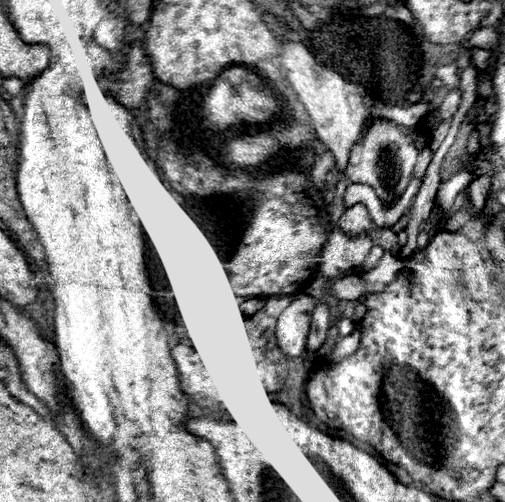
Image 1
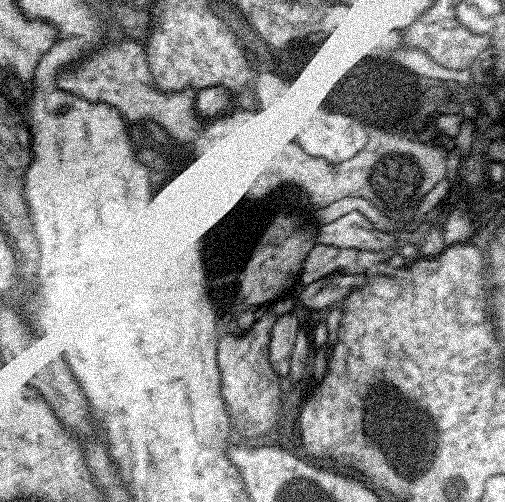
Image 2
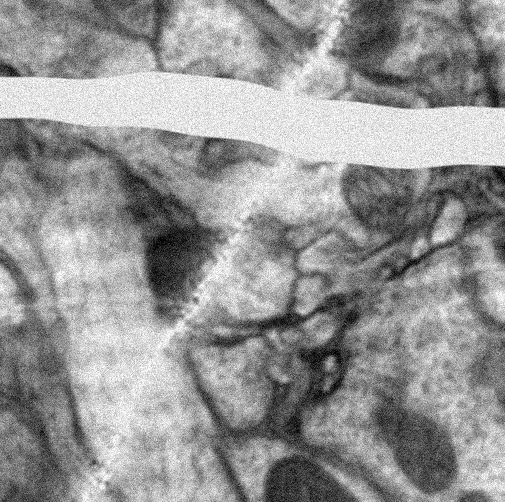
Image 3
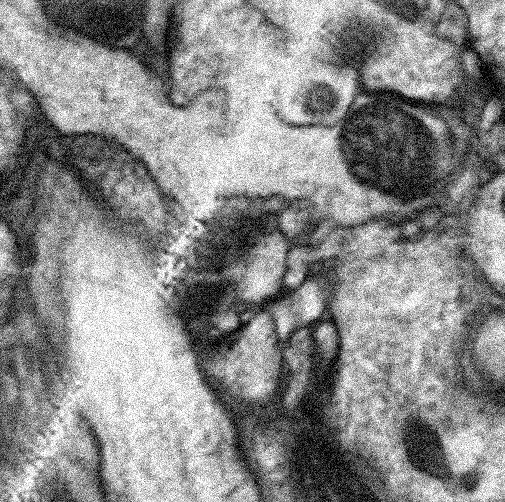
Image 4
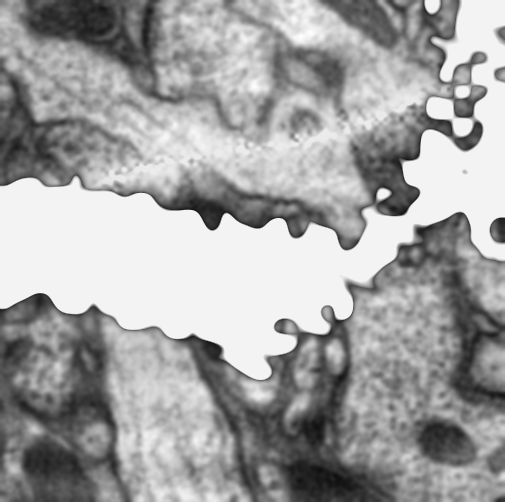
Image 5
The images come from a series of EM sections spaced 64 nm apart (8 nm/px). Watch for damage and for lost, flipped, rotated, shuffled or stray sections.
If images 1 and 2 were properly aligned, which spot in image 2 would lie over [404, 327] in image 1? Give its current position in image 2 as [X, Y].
[384, 330]

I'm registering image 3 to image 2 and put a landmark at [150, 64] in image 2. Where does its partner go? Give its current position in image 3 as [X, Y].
[158, 59]

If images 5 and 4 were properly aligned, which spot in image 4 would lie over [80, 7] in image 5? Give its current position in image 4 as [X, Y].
[97, 14]

